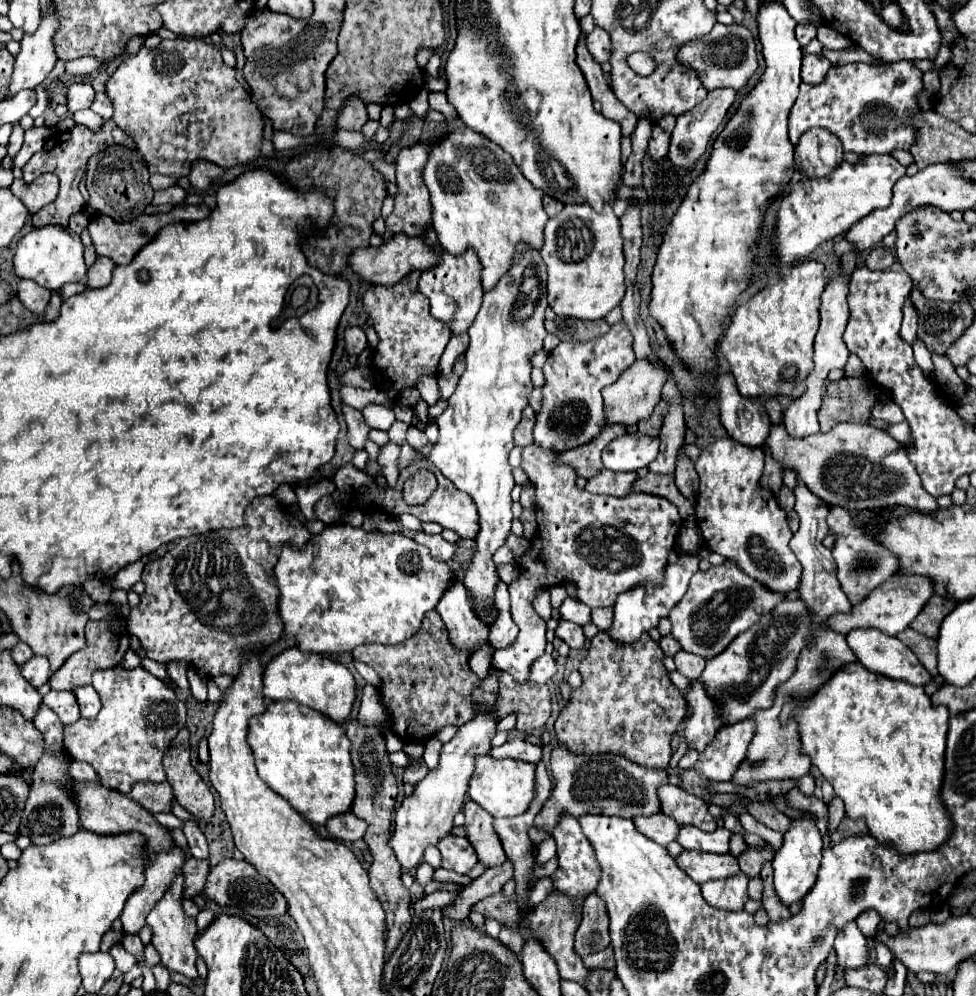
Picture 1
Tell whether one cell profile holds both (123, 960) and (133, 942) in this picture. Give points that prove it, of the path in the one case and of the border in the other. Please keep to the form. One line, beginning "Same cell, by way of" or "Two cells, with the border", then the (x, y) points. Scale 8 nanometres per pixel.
Two cells, with the border (122, 942), (123, 946), (125, 947), (125, 950), (127, 950), (127, 952), (130, 952), (136, 958), (136, 961)

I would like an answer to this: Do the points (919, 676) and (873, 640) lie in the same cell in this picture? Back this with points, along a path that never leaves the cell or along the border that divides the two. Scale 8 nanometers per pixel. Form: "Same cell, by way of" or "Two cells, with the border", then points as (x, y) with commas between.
Same cell, by way of (870, 653)

